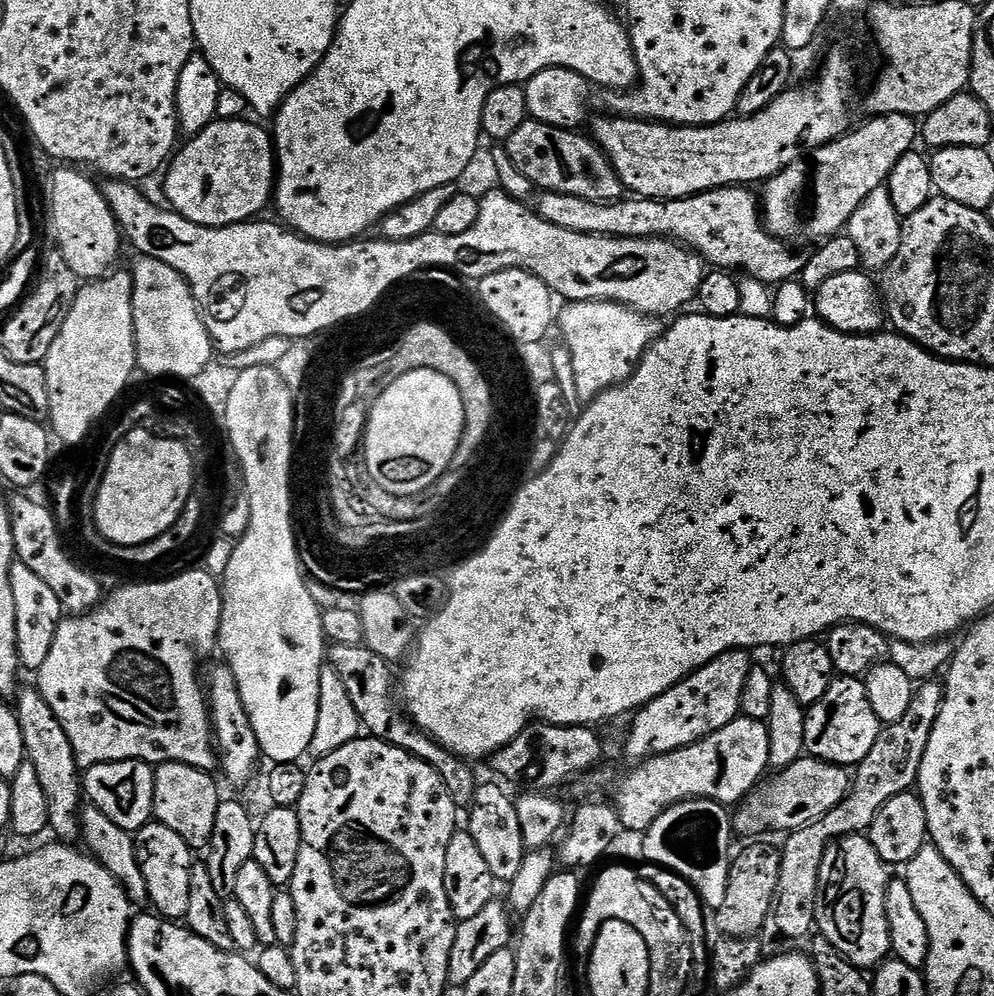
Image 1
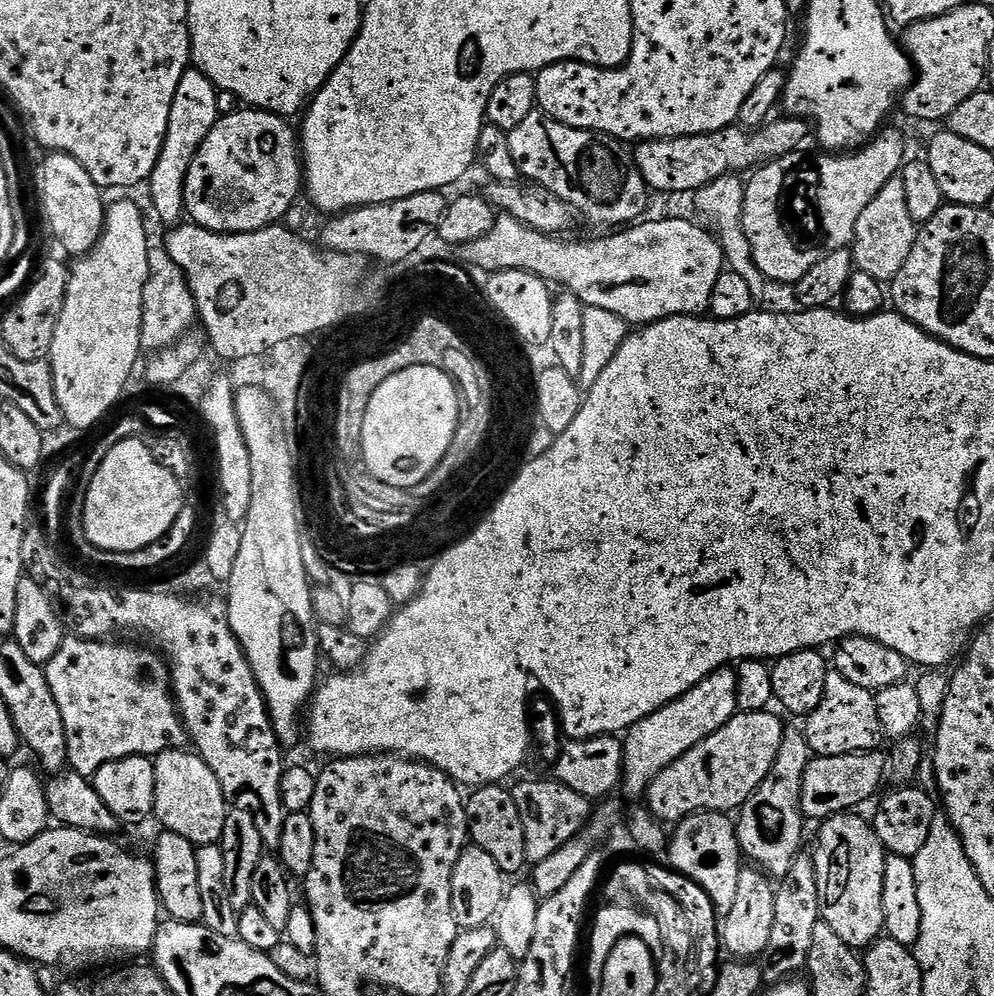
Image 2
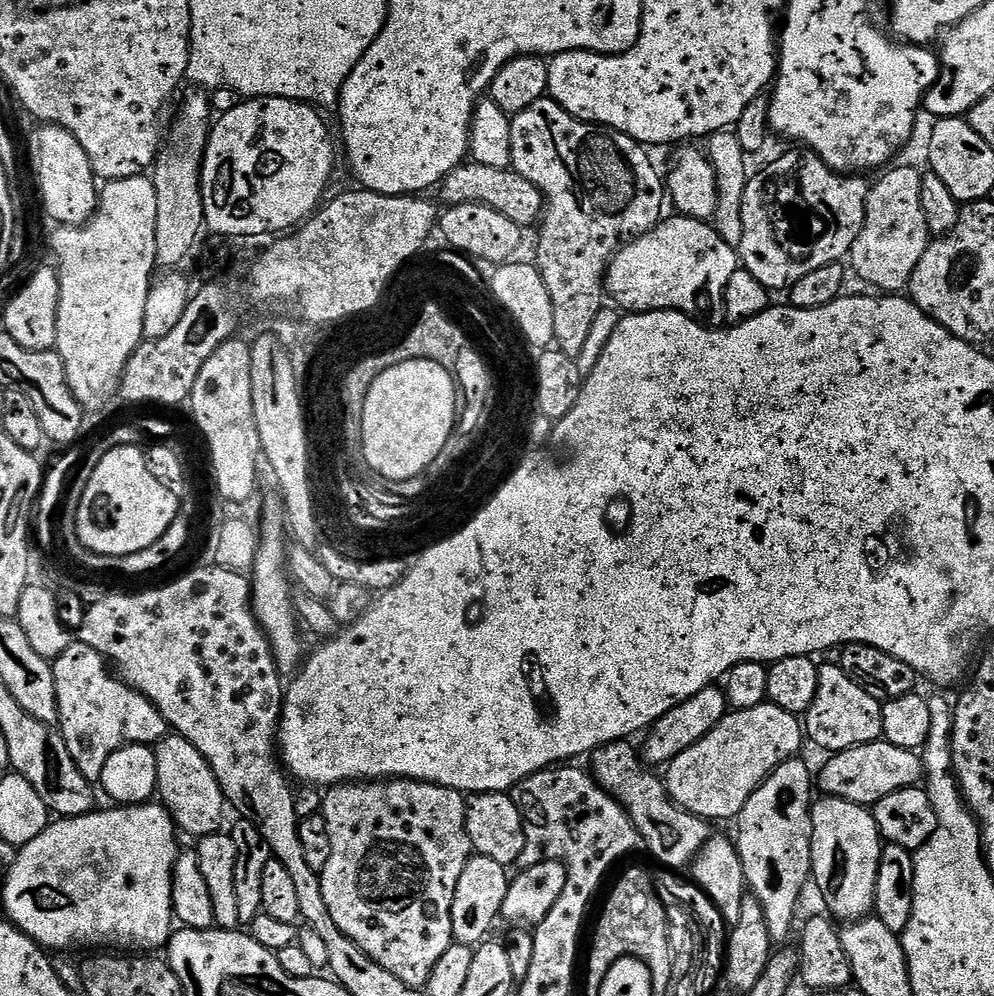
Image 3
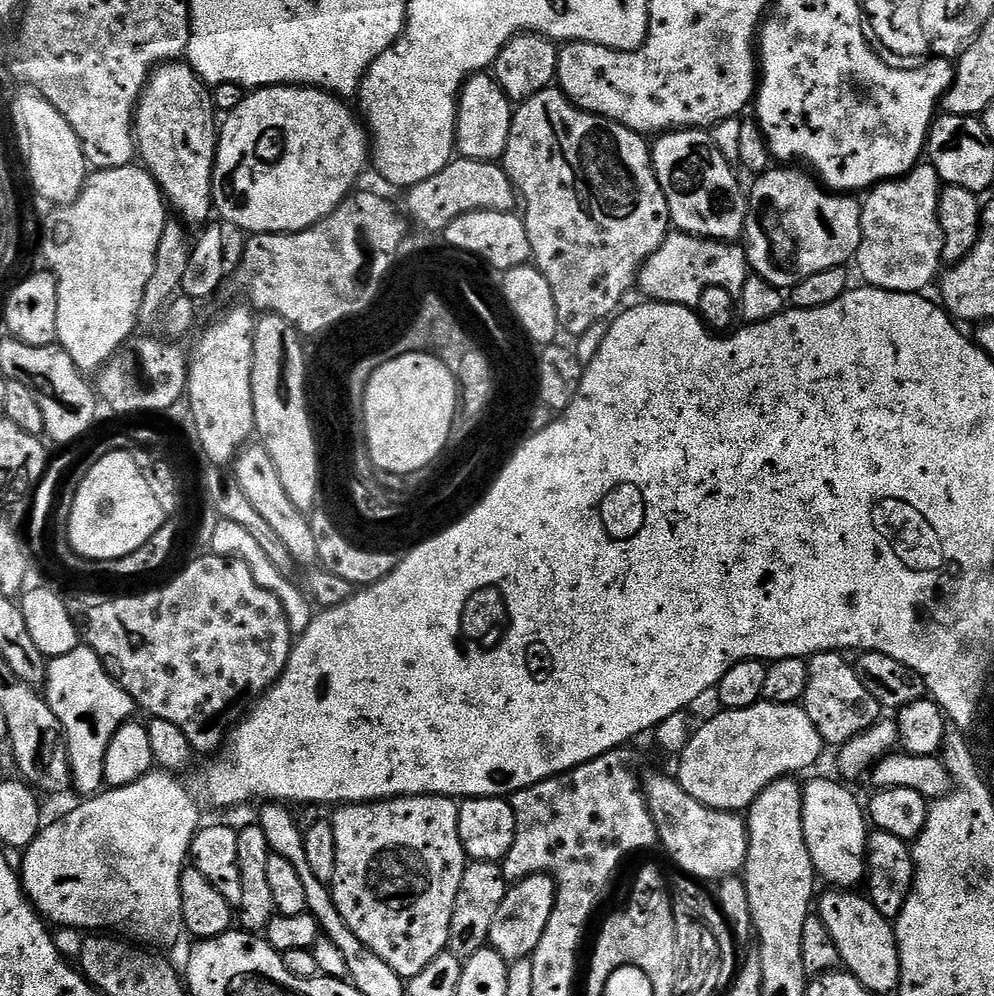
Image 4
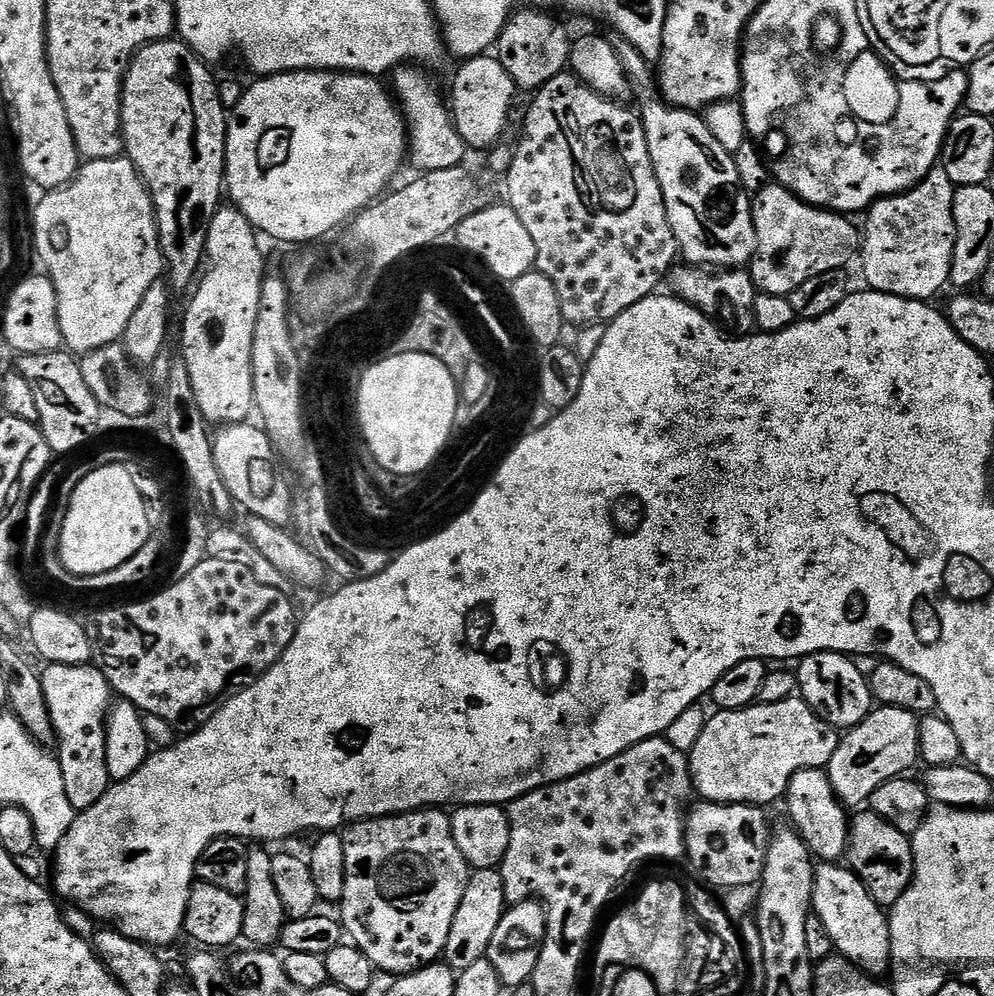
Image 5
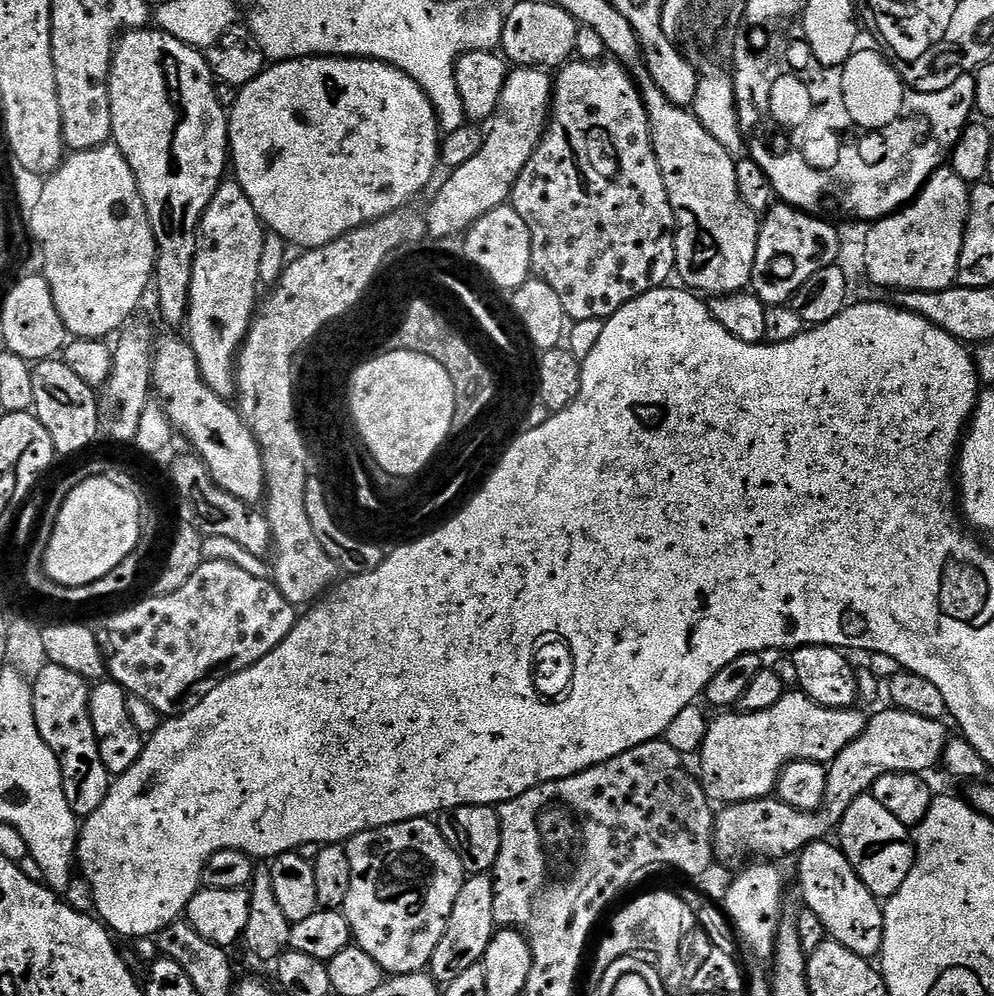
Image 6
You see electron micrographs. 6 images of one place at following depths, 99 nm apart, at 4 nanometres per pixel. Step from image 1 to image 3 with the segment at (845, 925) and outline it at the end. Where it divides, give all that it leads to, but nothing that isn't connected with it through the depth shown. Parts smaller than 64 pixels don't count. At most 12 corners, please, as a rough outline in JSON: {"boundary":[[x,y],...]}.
{"boundary":[[813,803],[812,880],[835,919],[873,911],[883,840],[869,807]]}

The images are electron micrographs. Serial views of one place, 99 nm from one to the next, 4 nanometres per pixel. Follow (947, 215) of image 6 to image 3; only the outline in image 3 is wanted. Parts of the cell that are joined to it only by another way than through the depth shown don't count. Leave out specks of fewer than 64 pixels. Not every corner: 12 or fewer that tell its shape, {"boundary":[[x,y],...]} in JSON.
{"boundary":[[921,169],[871,185],[853,270],[880,294],[911,285],[930,243]]}

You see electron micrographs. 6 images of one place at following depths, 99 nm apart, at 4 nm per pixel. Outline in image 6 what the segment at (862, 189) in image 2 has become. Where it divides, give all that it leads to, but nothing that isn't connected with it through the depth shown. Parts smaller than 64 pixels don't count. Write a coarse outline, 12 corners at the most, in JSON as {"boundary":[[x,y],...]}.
{"boundary":[[783,202],[763,213],[750,285],[788,304],[841,259],[827,219]]}

